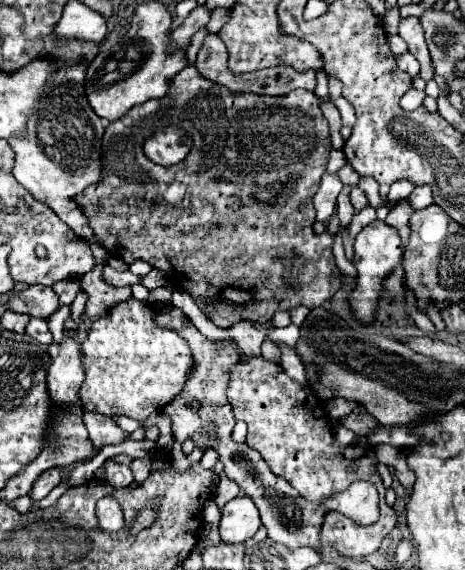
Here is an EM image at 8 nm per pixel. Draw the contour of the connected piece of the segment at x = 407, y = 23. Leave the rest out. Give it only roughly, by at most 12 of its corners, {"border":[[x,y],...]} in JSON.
{"border":[[400,20],[398,34],[420,62],[420,76],[434,78],[420,20]]}

